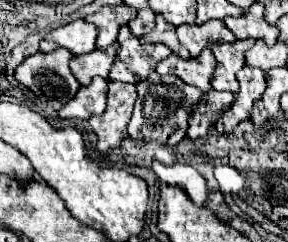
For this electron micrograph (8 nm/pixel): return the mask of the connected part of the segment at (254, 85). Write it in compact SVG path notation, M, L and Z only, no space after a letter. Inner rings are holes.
M243 66L241 72L237 72L237 80L241 84L237 98L231 108L221 114L223 134L231 134L239 126L239 122L247 120L255 100L259 100L261 92L265 92L265 74L259 68Z

